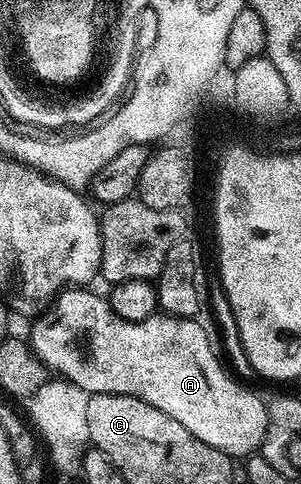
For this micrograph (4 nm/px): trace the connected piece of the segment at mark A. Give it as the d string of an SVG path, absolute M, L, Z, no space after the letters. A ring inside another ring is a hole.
M69 287L56 294L54 300L35 318L36 321L32 325L32 337L30 336L30 349L31 352L39 358L41 364L52 369L53 374L59 375L63 380L74 383L78 387L82 387L89 395L93 393L117 393L118 395L134 396L140 400L144 400L146 403L150 403L151 407L156 407L166 415L170 415L172 419L181 420L189 419L188 417L208 417L204 421L204 425L195 425L194 423L188 425L188 429L191 435L196 436L202 441L202 443L208 444L212 448L217 448L218 451L227 453L233 459L244 459L251 454L255 454L261 443L264 442L264 436L266 435L266 427L269 425L268 420L268 407L265 398L260 398L258 394L252 389L247 389L247 384L241 383L229 370L226 368L225 362L220 362L220 357L216 354L216 349L212 346L212 341L208 338L208 333L199 324L199 320L190 317L170 317L167 315L157 315L150 319L142 319L138 323L130 323L126 319L122 319L118 315L114 315L111 311L100 313L100 305L102 309L102 297L96 293L91 293L91 288L88 287ZM108 352L110 356L116 357L116 365L120 369L124 369L124 373L107 373L106 370L100 369L100 353Z

